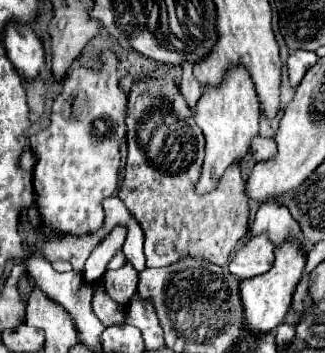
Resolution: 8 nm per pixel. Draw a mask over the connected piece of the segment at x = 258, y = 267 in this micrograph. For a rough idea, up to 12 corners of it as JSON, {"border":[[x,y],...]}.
{"border":[[253,236],[229,262],[241,280],[273,266],[275,244]]}

